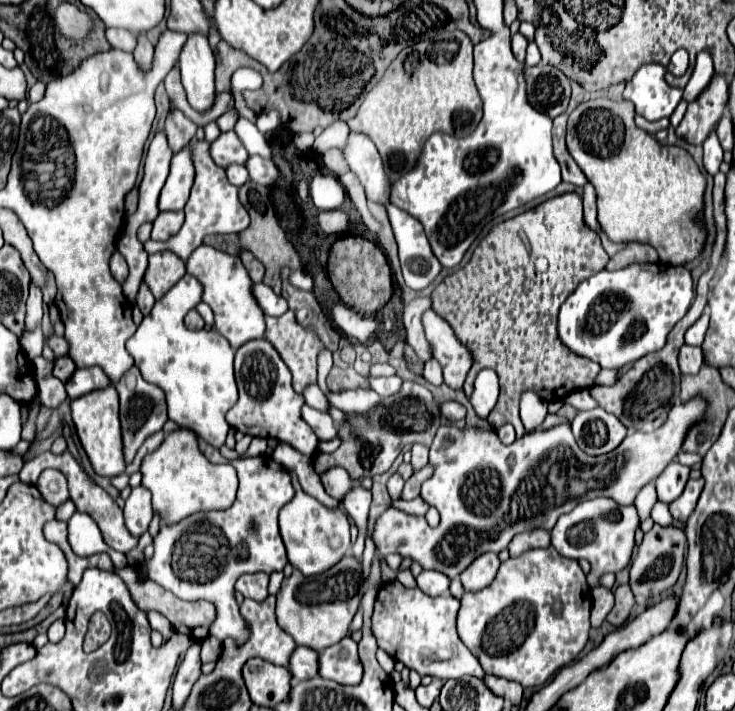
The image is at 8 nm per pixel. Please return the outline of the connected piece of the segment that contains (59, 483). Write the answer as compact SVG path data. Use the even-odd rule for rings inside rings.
M44 469L40 479L36 481L36 487L42 495L46 495L48 501L52 501L52 505L60 505L70 497L66 487L66 477L56 469Z

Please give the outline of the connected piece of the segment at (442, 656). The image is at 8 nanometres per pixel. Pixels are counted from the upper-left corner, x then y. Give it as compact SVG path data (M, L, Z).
M398 579L384 583L374 601L372 613L372 633L378 647L384 649L392 659L402 661L408 669L420 675L432 675L441 680L460 679L464 675L486 677L480 661L470 653L470 649L460 641L456 633L456 613L460 609L460 599L452 595L430 597L416 589L406 589Z

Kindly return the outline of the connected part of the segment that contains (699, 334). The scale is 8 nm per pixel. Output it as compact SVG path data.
M706 309L702 313L702 317L686 331L686 343L688 345L702 345L704 335L706 335L706 329L708 329L708 319L710 319L710 311Z

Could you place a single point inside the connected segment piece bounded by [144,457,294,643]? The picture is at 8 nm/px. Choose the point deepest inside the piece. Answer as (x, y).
(200, 557)

